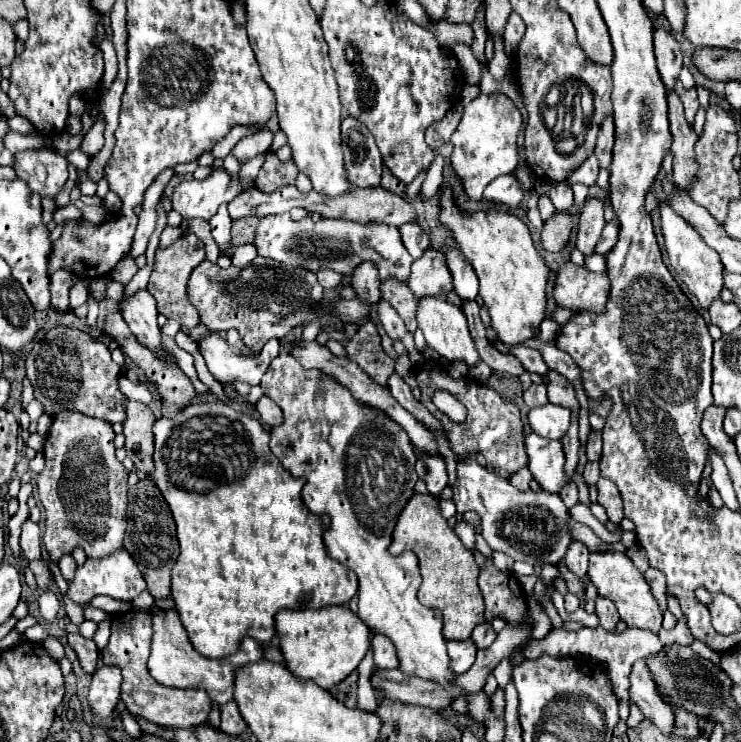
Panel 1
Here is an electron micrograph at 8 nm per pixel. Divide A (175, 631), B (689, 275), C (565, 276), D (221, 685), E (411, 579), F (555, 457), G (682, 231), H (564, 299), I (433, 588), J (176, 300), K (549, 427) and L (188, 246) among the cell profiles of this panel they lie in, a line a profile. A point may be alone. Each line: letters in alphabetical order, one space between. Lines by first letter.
A D
B G
C H
E
F
I
J L
K

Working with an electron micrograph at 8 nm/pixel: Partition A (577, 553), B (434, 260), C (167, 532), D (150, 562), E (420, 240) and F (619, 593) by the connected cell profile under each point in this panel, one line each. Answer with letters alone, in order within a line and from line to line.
A
B
C D
E
F

